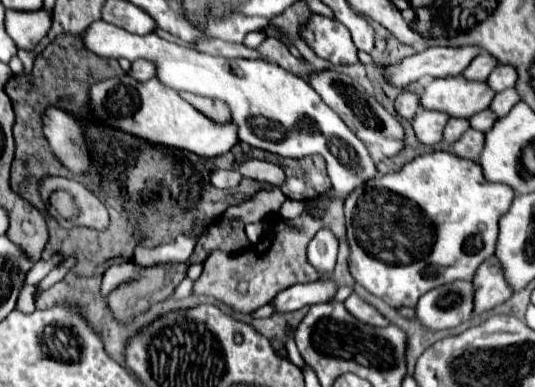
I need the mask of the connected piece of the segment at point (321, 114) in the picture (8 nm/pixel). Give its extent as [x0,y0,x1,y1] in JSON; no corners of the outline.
[83,22,369,218]

